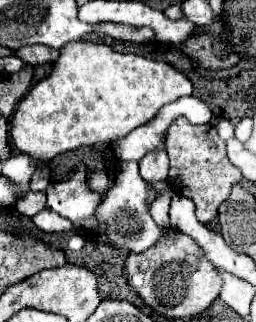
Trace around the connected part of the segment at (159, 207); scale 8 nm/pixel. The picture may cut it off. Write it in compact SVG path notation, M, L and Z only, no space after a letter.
M164 181L164 183L152 185L152 187L160 189L160 197L156 197L156 201L152 203L152 209L150 209L152 219L156 221L158 227L168 227L168 207L170 207L170 199L172 199L168 193L164 193L168 189L168 183Z

